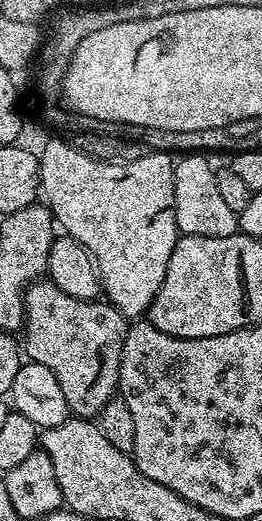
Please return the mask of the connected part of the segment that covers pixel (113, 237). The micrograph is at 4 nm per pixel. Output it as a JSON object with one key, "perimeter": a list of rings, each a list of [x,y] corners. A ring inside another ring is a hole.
{"perimeter":[[[53,136],[53,139],[39,150],[41,160],[41,194],[44,205],[49,207],[53,214],[56,225],[61,226],[68,237],[74,238],[83,248],[89,251],[93,257],[93,263],[97,265],[97,276],[101,279],[101,288],[104,297],[110,306],[114,306],[117,311],[125,315],[126,319],[137,320],[148,311],[149,305],[155,300],[159,292],[159,284],[163,284],[163,276],[167,276],[167,260],[171,260],[171,252],[175,248],[179,231],[175,220],[175,158],[169,152],[149,152],[146,158],[133,158],[130,162],[100,162],[97,158],[92,158],[89,154],[84,154],[81,150],[76,150],[73,146],[68,146],[66,140],[61,136]]]}

